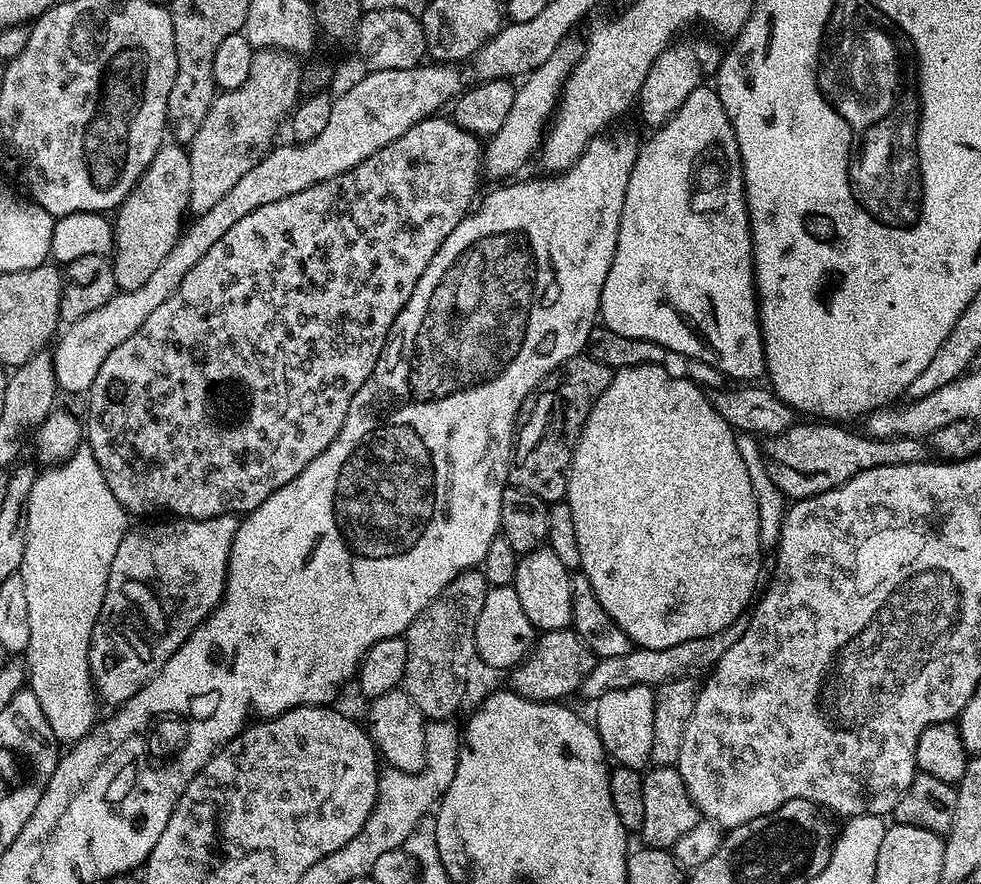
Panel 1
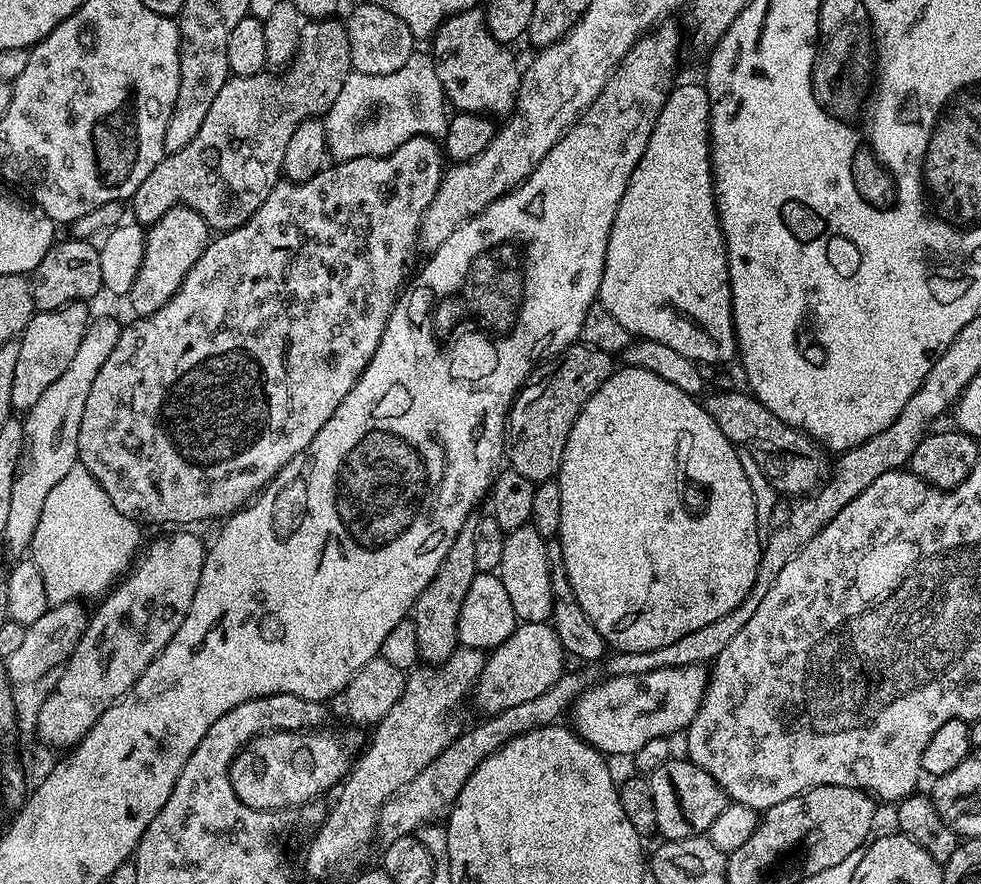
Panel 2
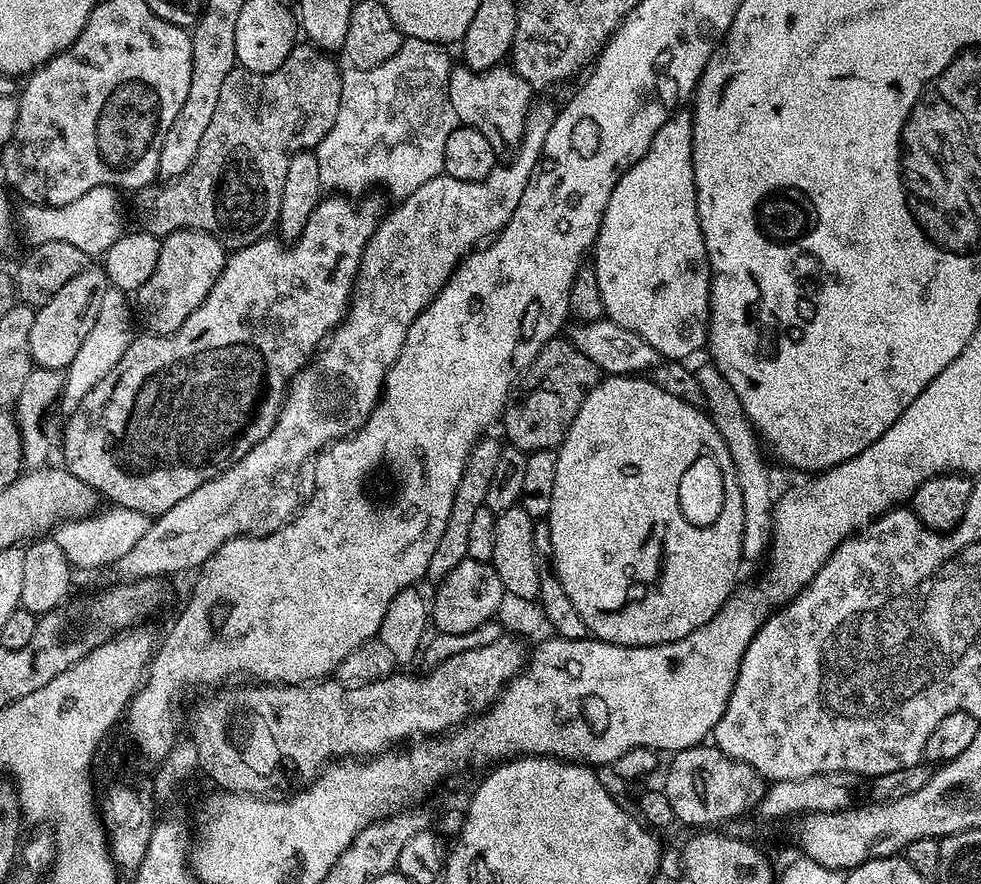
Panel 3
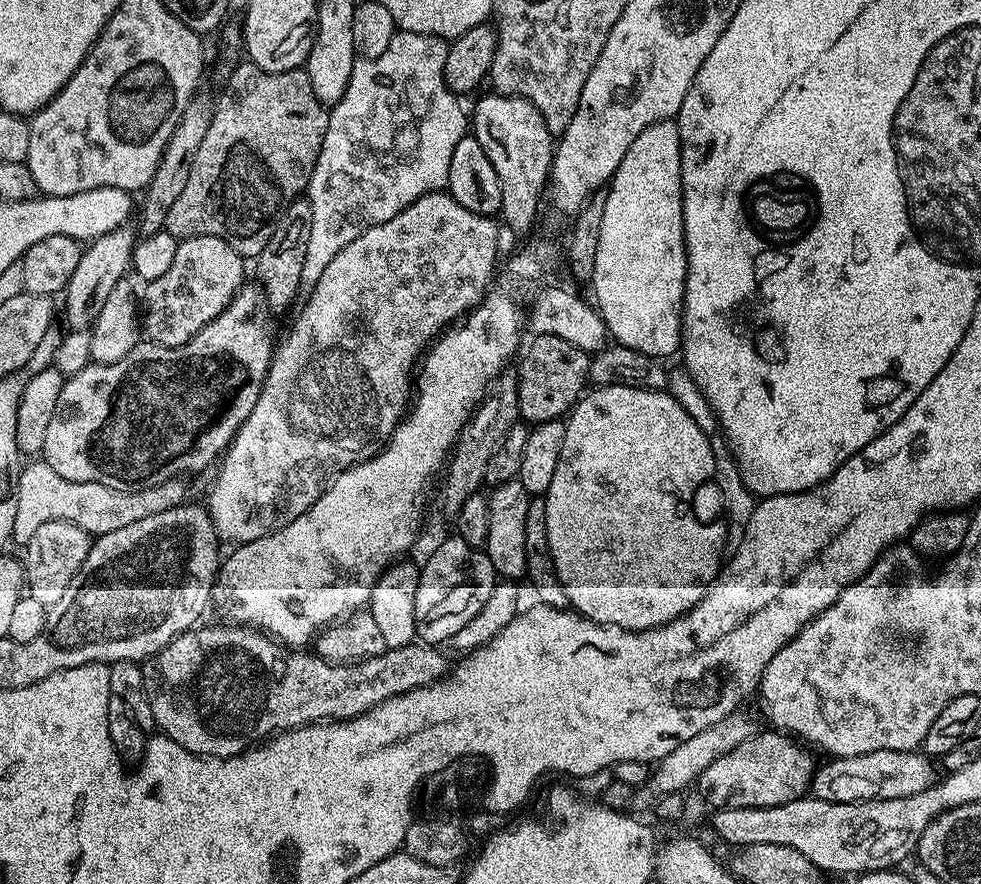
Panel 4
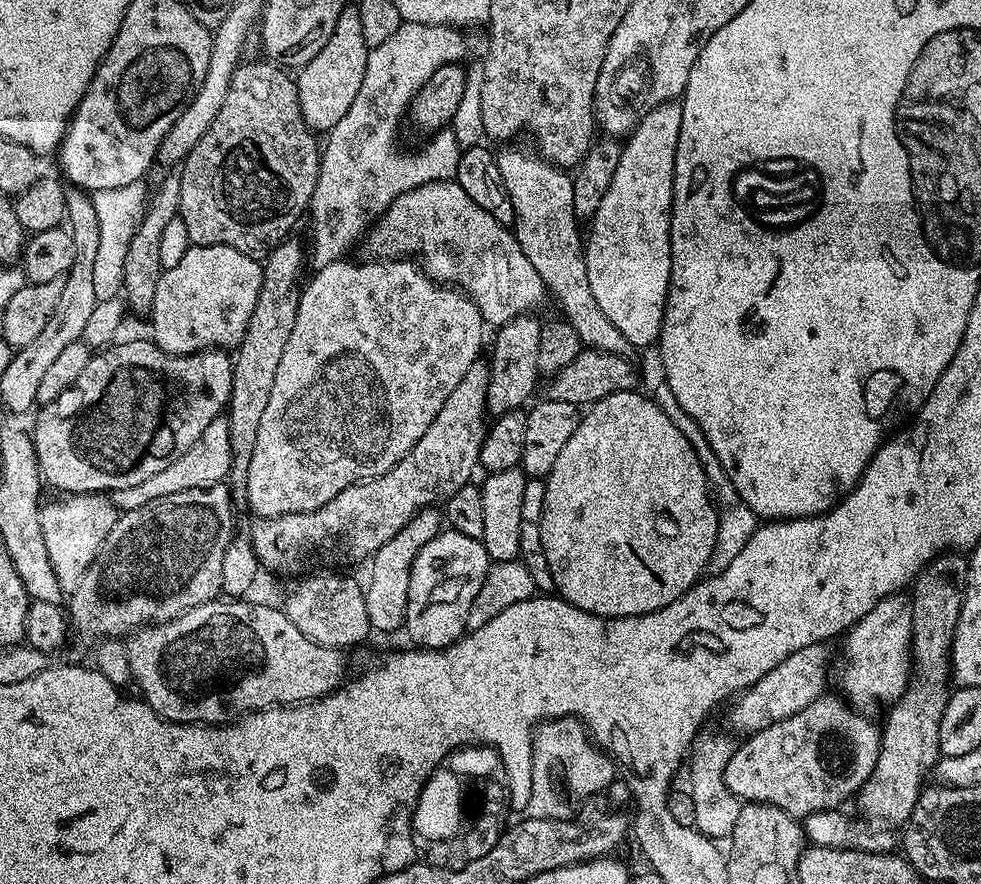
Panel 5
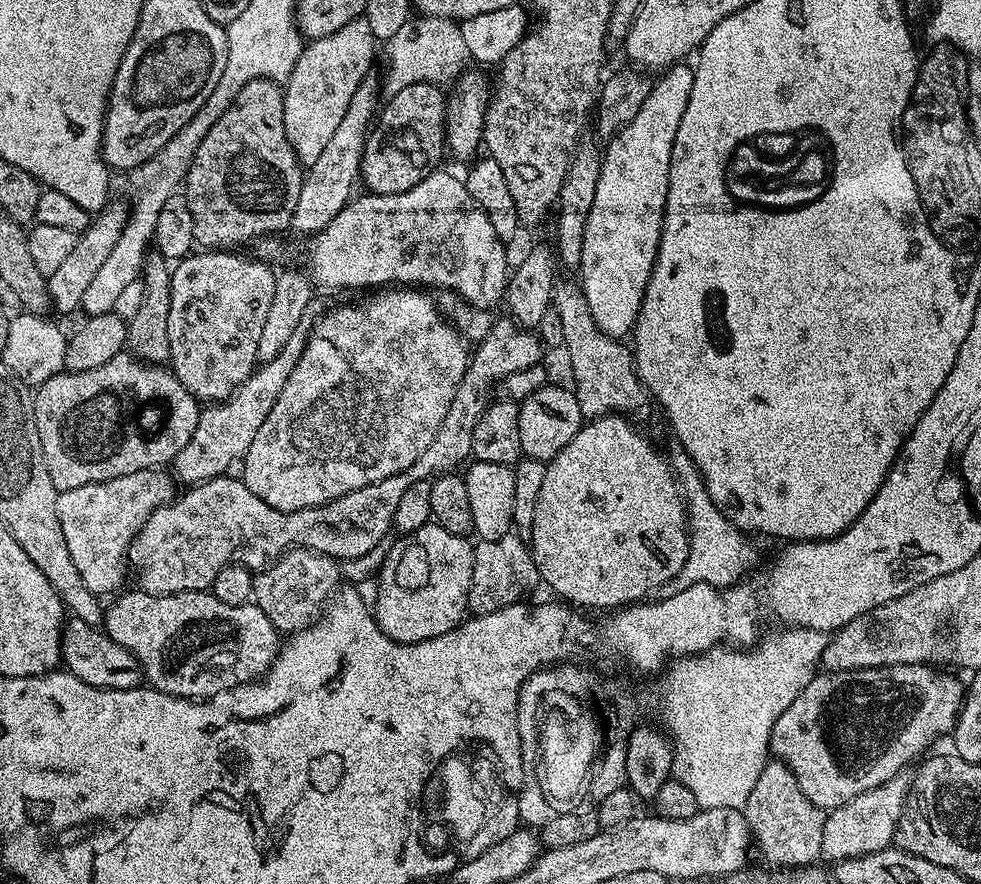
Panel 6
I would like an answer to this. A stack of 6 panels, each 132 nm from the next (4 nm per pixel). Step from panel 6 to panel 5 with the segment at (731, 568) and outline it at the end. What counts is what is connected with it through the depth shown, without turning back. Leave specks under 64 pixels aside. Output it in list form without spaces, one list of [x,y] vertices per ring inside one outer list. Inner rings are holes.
[[[660,382],[650,389],[650,395],[652,401],[666,414],[666,418],[670,418],[670,422],[674,422],[674,426],[678,426],[678,430],[682,430],[682,434],[692,443],[698,454],[698,462],[702,464],[711,495],[718,505],[718,538],[714,542],[714,550],[707,571],[715,574],[726,570],[726,566],[730,566],[730,562],[734,562],[734,557],[740,553],[742,546],[746,546],[750,542],[754,530],[758,527],[758,517],[750,510],[750,506],[746,506],[746,502],[740,500],[738,490],[734,490],[730,478],[726,478],[726,470],[722,470],[722,462],[718,462],[714,450],[710,450],[710,442],[706,442],[698,422],[694,422],[694,418],[690,418],[690,414],[686,414],[686,410],[682,410],[682,406],[678,406],[678,398],[674,398],[674,390],[670,390],[670,386],[666,382]]]

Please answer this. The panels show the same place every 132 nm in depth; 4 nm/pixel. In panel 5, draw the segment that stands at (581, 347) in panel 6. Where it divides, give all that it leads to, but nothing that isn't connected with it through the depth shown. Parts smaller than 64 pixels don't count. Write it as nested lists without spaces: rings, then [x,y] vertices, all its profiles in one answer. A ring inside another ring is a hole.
[[[504,146],[501,152],[495,153],[496,165],[498,170],[502,174],[502,182],[506,182],[506,194],[510,194],[510,202],[514,206],[514,218],[516,219],[514,225],[514,235],[518,246],[522,246],[522,254],[526,254],[526,258],[530,258],[530,266],[534,266],[534,270],[538,270],[538,274],[542,278],[547,295],[552,296],[556,299],[556,304],[560,307],[559,315],[563,319],[568,321],[570,326],[574,326],[574,330],[578,330],[578,338],[580,339],[581,345],[589,348],[596,348],[599,352],[609,352],[610,354],[618,354],[619,356],[631,357],[634,349],[630,342],[626,342],[626,337],[617,330],[614,326],[614,322],[610,322],[610,318],[606,318],[606,314],[602,314],[602,309],[598,307],[598,301],[594,298],[594,293],[590,291],[590,278],[586,278],[586,262],[584,261],[584,245],[585,241],[582,239],[582,227],[581,221],[576,215],[574,210],[574,186],[572,185],[572,176],[563,168],[557,168],[555,164],[548,163],[543,156],[537,154],[535,151],[527,152],[524,148],[508,148],[512,146]]]

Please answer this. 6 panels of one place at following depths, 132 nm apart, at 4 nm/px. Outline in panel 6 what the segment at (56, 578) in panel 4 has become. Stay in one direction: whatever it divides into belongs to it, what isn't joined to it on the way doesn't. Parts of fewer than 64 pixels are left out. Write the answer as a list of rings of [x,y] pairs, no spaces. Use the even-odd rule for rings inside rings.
[[[147,468],[134,474],[122,474],[122,478],[78,486],[57,495],[58,522],[62,526],[62,538],[66,538],[66,546],[70,550],[70,559],[78,574],[82,574],[86,590],[96,597],[104,598],[107,592],[115,593],[121,587],[119,584],[124,580],[128,546],[132,539],[138,535],[150,514],[154,514],[154,510],[177,495],[177,485],[173,477],[169,473],[168,477],[166,473],[164,470]]]

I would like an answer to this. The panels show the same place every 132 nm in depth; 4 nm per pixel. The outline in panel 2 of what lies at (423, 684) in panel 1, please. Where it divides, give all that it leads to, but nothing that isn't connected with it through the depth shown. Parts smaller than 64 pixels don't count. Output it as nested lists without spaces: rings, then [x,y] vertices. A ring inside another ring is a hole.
[[[476,514],[466,518],[442,566],[438,566],[438,574],[434,574],[430,586],[422,590],[412,607],[410,619],[414,626],[414,634],[418,634],[418,654],[425,665],[444,664],[446,658],[450,658],[450,654],[454,654],[458,647],[458,614],[462,610],[462,602],[466,602],[470,582],[474,582],[478,575],[474,566],[474,534],[479,521],[480,516]]]

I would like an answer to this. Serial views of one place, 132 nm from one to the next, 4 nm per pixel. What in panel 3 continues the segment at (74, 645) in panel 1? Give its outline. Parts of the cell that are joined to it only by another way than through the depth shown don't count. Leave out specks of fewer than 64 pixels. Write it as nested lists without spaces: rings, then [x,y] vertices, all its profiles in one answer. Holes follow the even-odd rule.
[[[108,506],[108,509],[97,511],[95,514],[81,516],[79,520],[63,521],[55,529],[54,538],[58,546],[62,546],[62,554],[66,554],[68,563],[73,569],[104,568],[115,565],[122,554],[126,554],[138,541],[142,534],[152,525],[153,517],[142,514],[138,510]]]

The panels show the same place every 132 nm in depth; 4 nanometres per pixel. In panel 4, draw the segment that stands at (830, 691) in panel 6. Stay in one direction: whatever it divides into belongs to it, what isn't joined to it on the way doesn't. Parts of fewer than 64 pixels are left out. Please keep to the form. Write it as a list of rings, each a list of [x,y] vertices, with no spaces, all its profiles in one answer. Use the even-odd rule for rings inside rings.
[[[767,730],[761,734],[754,734],[742,746],[734,746],[730,754],[722,754],[718,762],[710,762],[698,781],[698,788],[704,791],[704,796],[713,804],[713,809],[721,808],[765,808],[766,806],[782,806],[786,802],[799,800],[809,791],[812,782],[814,763],[813,753],[803,747],[796,748],[797,741],[793,737],[775,730]]]

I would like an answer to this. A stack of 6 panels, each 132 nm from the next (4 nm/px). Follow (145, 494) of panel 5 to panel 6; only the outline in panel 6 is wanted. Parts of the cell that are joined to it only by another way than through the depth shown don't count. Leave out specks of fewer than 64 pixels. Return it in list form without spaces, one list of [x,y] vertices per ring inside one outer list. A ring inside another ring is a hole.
[[[307,319],[298,322],[294,334],[290,334],[286,346],[273,360],[260,364],[251,374],[233,390],[232,395],[223,402],[212,402],[201,411],[198,426],[194,426],[194,434],[190,442],[176,455],[174,476],[181,485],[191,486],[212,480],[215,476],[223,476],[229,471],[232,463],[243,461],[244,455],[250,450],[250,442],[254,442],[254,434],[266,422],[266,414],[278,402],[278,394],[282,394],[282,386],[290,378],[298,358],[302,358],[304,347],[308,344],[310,324]]]

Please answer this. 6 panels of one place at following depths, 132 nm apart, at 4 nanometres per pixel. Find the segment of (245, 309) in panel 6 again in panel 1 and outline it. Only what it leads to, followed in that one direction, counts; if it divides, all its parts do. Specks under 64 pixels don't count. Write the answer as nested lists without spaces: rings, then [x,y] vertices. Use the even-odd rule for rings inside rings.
[[[175,142],[165,143],[154,154],[150,166],[138,178],[130,194],[114,212],[115,249],[110,259],[116,287],[121,292],[138,290],[146,278],[162,266],[162,258],[174,250],[186,227],[190,202],[190,158]]]

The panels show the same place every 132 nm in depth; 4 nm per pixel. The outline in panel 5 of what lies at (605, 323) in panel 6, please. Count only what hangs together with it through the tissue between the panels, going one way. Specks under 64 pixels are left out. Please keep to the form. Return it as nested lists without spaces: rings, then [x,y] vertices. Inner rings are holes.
[[[667,100],[662,102],[623,141],[622,158],[618,158],[618,170],[614,174],[614,182],[610,182],[610,190],[606,190],[606,198],[602,198],[602,206],[598,206],[595,216],[590,221],[590,227],[586,232],[586,243],[584,245],[584,261],[586,262],[586,278],[590,278],[590,291],[594,293],[594,298],[598,301],[598,307],[602,309],[602,314],[614,322],[614,326],[624,337],[626,342],[632,344],[633,349],[648,348],[657,343],[664,321],[664,307],[668,297],[668,287],[670,286],[670,266],[672,265],[672,251],[670,250],[670,222],[672,221],[672,183],[674,182],[674,154],[678,150],[678,130],[682,130],[682,106],[680,100]]]

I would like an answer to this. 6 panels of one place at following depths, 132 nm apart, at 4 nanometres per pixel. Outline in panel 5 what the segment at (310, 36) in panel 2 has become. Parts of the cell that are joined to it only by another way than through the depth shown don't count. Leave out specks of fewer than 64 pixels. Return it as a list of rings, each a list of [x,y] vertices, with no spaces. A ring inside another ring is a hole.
[[[260,60],[254,61],[253,64],[241,63],[240,67],[237,68],[234,78],[230,82],[230,90],[226,94],[226,102],[222,102],[222,110],[218,110],[218,118],[214,118],[214,122],[210,122],[210,130],[206,130],[206,134],[202,134],[202,138],[198,138],[198,146],[194,146],[194,150],[190,150],[190,154],[179,169],[181,172],[178,173],[180,181],[178,214],[182,218],[182,222],[186,222],[186,234],[190,234],[190,242],[193,246],[198,248],[202,246],[230,246],[250,258],[263,261],[264,257],[269,256],[274,250],[274,246],[289,239],[291,232],[288,231],[299,222],[303,212],[305,215],[309,211],[312,195],[318,186],[318,178],[320,177],[322,148],[318,143],[317,133],[308,128],[302,118],[295,79],[281,65]]]

